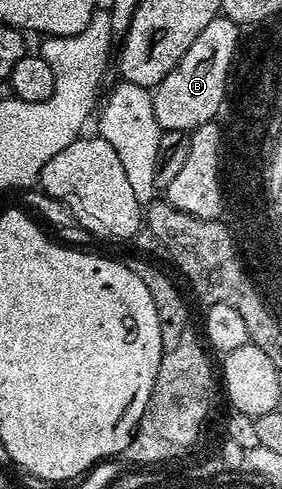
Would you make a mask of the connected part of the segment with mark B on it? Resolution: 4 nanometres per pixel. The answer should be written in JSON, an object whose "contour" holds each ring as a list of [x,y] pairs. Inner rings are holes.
{"contour":[[[215,17],[204,25],[204,33],[192,41],[188,53],[153,88],[156,121],[163,131],[195,131],[200,125],[211,122],[219,114],[223,102],[222,78],[226,74],[227,59],[239,50],[239,24],[225,17]]]}

